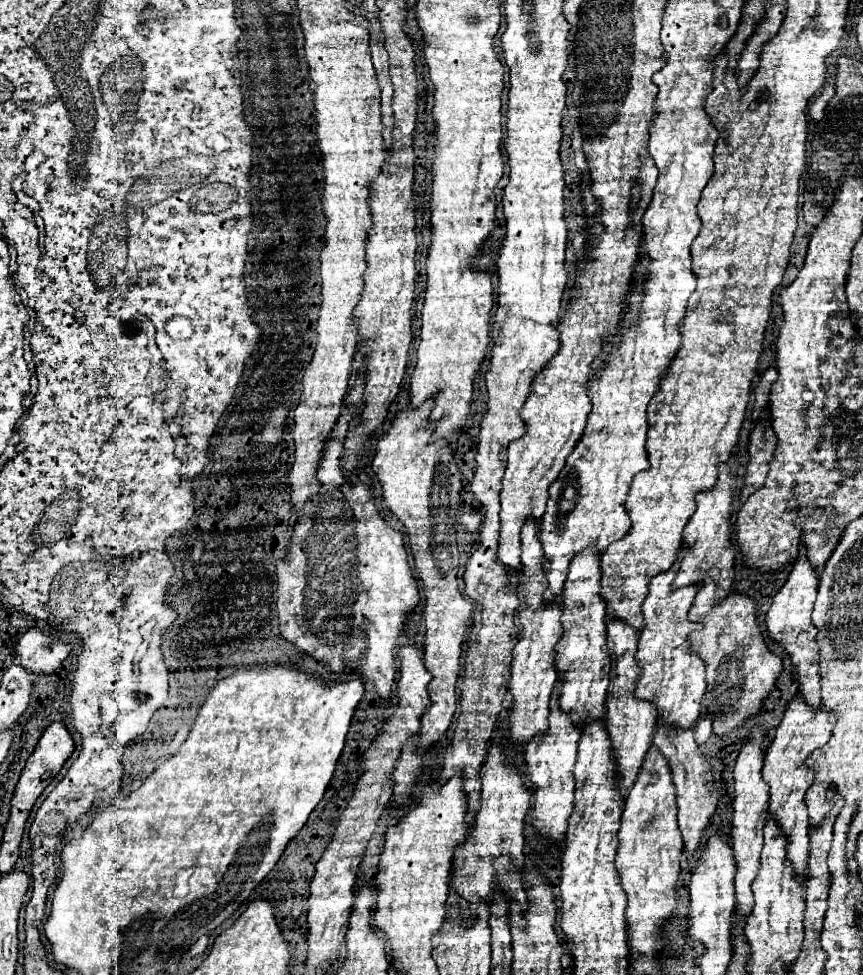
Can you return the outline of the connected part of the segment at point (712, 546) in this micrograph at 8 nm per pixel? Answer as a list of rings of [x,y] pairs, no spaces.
[[[729,463],[719,467],[717,485],[711,491],[697,495],[697,511],[687,523],[683,531],[683,547],[687,549],[681,567],[673,579],[673,589],[687,587],[687,585],[703,585],[705,579],[711,579],[719,589],[715,593],[715,601],[719,603],[731,593],[733,583],[733,557],[735,549],[731,543],[731,509],[733,509],[733,495],[735,495],[735,477],[729,473]]]

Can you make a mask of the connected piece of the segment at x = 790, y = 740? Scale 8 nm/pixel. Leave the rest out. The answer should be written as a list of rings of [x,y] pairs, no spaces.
[[[797,695],[785,715],[781,725],[775,731],[775,739],[771,747],[765,753],[765,765],[763,765],[763,781],[769,785],[769,815],[777,821],[781,827],[781,833],[787,837],[787,859],[793,863],[797,881],[803,881],[807,877],[807,855],[809,855],[809,817],[805,811],[805,791],[813,783],[813,771],[805,767],[805,759],[819,747],[823,747],[833,731],[833,713],[825,711],[825,707],[819,707],[819,711],[813,711],[813,707],[805,705],[801,695]]]

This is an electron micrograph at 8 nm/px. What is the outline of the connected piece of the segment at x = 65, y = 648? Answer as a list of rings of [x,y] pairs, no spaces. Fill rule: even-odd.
[[[29,629],[15,647],[19,665],[31,675],[53,675],[61,663],[67,659],[71,645],[57,643],[43,629]]]

